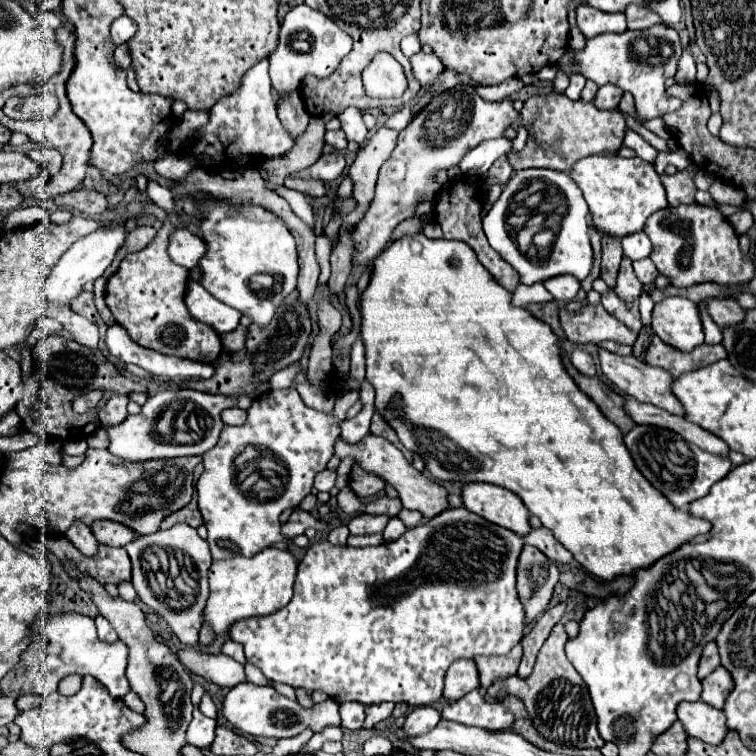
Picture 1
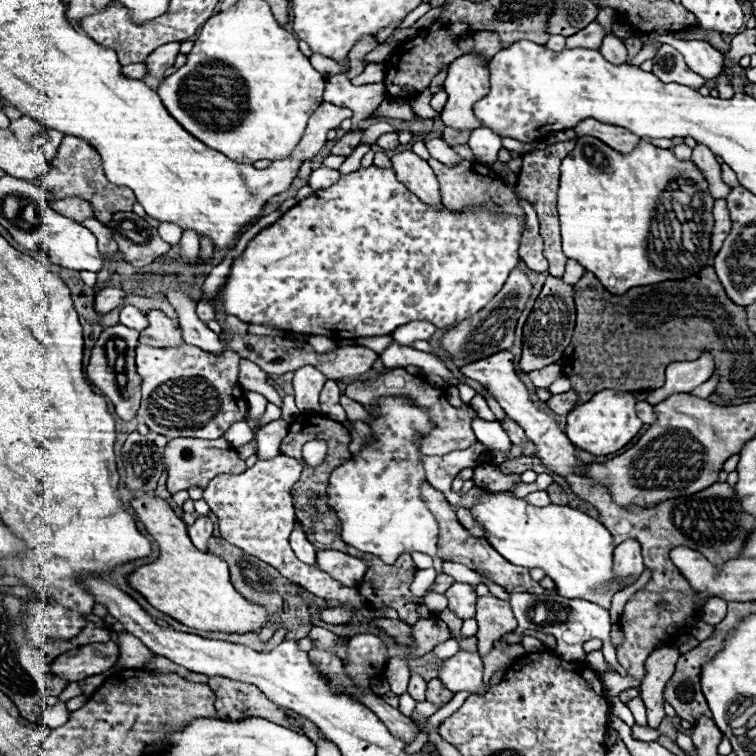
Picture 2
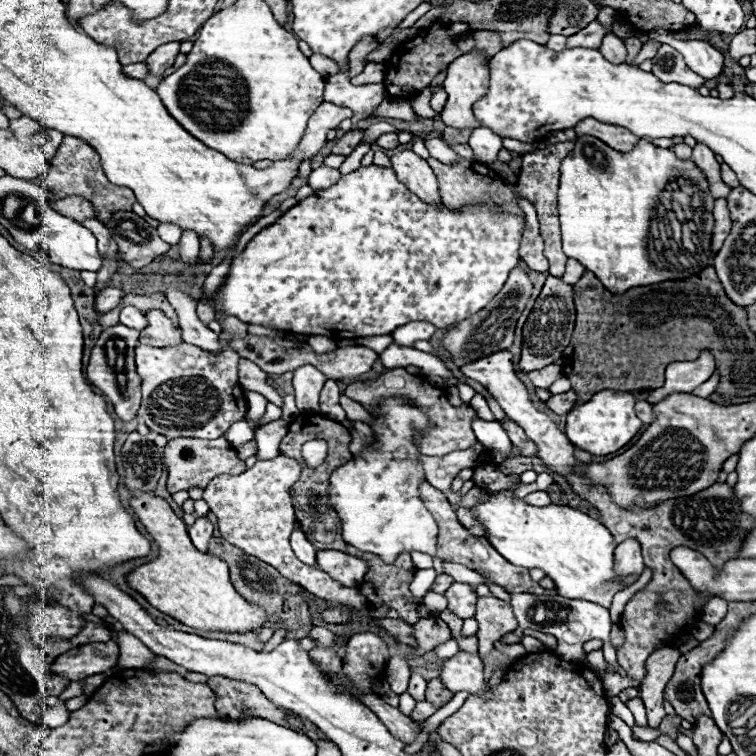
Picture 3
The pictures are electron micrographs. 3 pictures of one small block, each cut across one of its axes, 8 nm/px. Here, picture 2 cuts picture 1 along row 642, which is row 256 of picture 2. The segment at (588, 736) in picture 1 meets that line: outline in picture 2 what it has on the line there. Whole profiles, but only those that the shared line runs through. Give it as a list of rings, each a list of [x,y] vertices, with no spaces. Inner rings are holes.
[[[576,138],[568,142],[558,142],[548,146],[546,150],[532,150],[524,154],[522,170],[518,174],[518,184],[516,184],[516,196],[522,200],[528,200],[538,218],[540,218],[540,236],[544,238],[544,256],[548,260],[548,272],[556,278],[564,276],[564,266],[566,266],[566,256],[562,254],[562,244],[560,244],[560,224],[558,224],[558,212],[556,212],[556,192],[558,192],[558,178],[560,178],[560,162],[572,152],[576,146]]]

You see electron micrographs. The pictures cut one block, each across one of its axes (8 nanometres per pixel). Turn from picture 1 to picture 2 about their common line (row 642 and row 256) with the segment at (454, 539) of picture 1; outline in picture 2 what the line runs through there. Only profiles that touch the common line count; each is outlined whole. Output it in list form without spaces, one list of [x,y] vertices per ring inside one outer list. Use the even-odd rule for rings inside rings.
[[[376,166],[360,168],[356,172],[350,172],[342,176],[334,186],[326,190],[314,192],[310,198],[300,200],[294,208],[290,208],[278,222],[264,228],[260,234],[256,234],[240,258],[234,260],[228,282],[214,304],[214,308],[222,308],[228,316],[238,316],[242,322],[248,324],[264,324],[280,330],[292,330],[292,332],[304,332],[304,334],[320,334],[328,336],[332,340],[344,340],[344,338],[362,338],[362,336],[388,336],[398,326],[404,326],[414,320],[428,320],[438,328],[452,326],[460,320],[466,320],[468,316],[476,314],[484,304],[488,304],[504,286],[508,274],[512,268],[518,266],[518,246],[522,236],[522,222],[512,216],[494,216],[492,212],[484,208],[466,210],[462,214],[452,214],[448,210],[436,212],[430,206],[422,204],[402,182],[396,180],[396,174],[392,170],[382,170]]]

